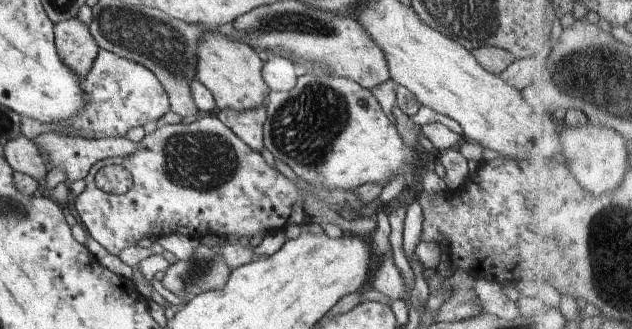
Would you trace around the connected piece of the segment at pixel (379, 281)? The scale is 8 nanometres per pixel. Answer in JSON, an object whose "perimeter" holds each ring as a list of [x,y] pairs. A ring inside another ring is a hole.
{"perimeter":[[[392,252],[383,255],[382,263],[374,266],[376,273],[372,277],[372,288],[384,293],[392,300],[404,299],[407,286],[400,271],[393,263]]]}

